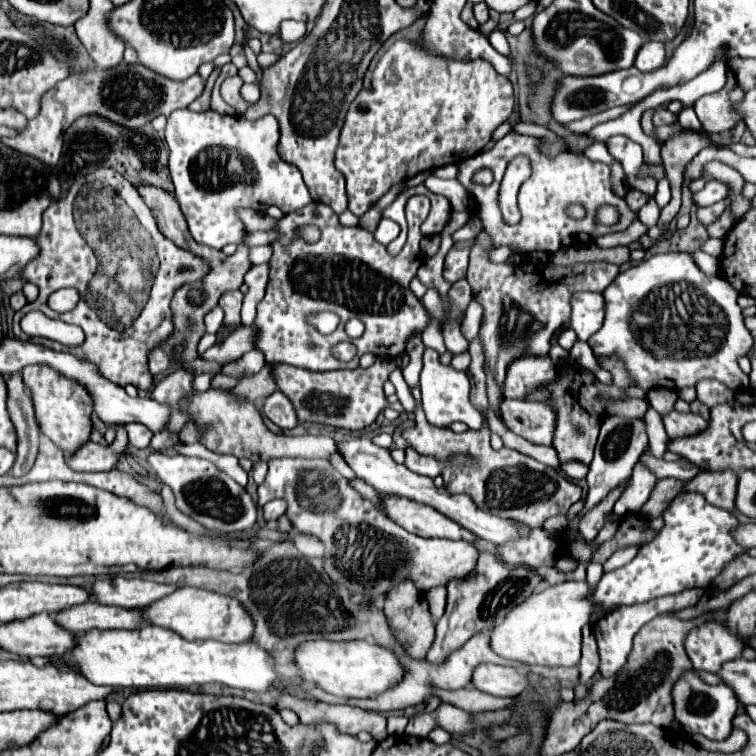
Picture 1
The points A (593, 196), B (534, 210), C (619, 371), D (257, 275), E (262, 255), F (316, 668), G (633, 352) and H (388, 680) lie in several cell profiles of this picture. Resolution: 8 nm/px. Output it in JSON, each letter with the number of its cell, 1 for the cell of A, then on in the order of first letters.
{"A":1,"B":1,"C":2,"D":3,"E":4,"F":5,"G":6,"H":5}

